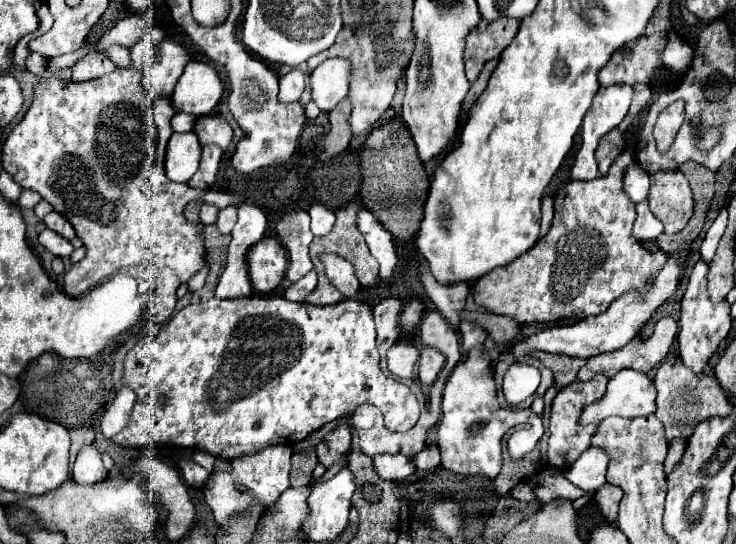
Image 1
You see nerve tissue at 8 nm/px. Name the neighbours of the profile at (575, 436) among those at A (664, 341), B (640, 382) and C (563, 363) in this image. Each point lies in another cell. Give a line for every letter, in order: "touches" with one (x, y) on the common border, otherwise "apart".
A: touches (594, 376)
B: touches (590, 404)
C: touches (559, 391)

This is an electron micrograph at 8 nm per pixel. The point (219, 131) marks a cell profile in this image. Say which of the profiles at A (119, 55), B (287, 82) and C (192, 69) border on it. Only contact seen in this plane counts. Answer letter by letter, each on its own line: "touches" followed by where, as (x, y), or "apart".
A: apart
B: apart
C: touches (205, 115)

